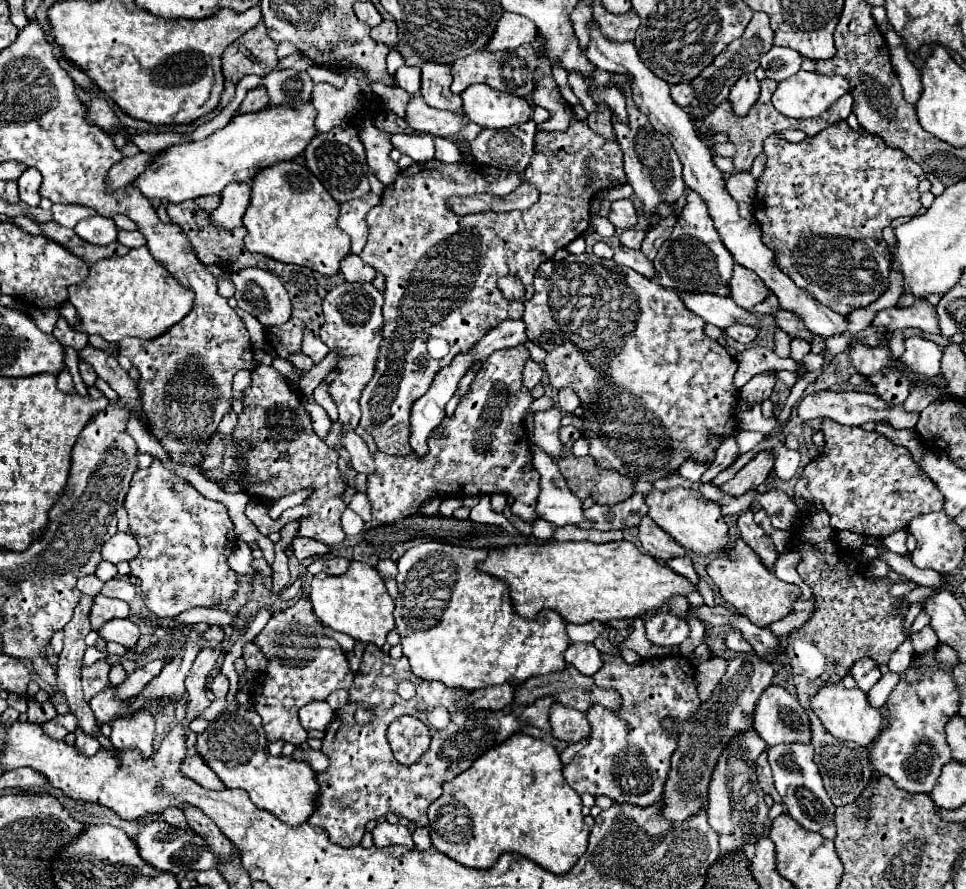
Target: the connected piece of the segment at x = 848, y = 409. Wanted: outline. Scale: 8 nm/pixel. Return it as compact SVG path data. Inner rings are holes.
M819 391L811 395L803 395L797 403L797 417L801 421L811 421L811 419L821 419L829 417L841 425L863 425L867 421L889 421L895 429L913 429L917 425L919 413L905 413L901 407L887 405L881 401L881 397L871 395L871 393L861 393L861 391L847 391L847 393L833 393L833 391Z

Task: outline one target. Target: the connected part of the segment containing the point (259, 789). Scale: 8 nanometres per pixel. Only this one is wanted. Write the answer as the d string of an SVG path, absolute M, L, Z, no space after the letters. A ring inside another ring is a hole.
M253 701L239 705L231 713L223 713L203 733L197 733L195 749L197 755L215 771L215 775L229 789L245 789L255 803L255 807L275 813L281 821L289 825L299 825L313 813L313 795L319 785L315 783L315 773L307 763L293 761L283 755L267 753L267 737L261 725L261 717L253 711Z

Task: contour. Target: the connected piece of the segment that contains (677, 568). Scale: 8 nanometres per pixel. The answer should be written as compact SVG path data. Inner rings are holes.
M677 557L677 559L673 559L673 561L667 561L667 565L669 565L675 573L681 573L683 577L687 577L693 585L699 583L699 577L697 577L697 573L695 573L695 569L693 569L693 561L691 561L689 557Z

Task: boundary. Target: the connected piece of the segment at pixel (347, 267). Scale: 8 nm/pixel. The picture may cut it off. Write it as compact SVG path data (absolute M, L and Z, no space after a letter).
M353 253L343 257L341 273L345 275L345 281L373 281L375 277L375 269L365 261L361 261L359 255Z

